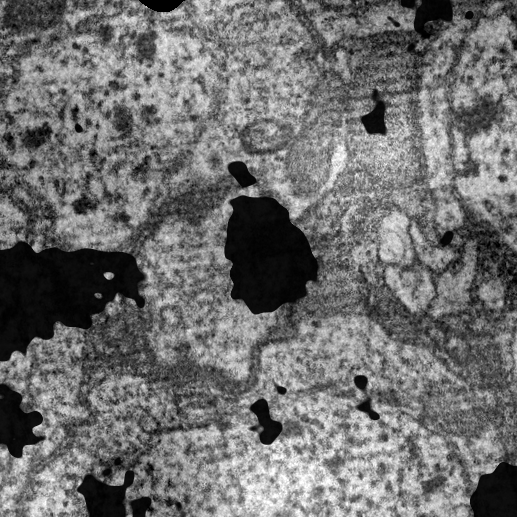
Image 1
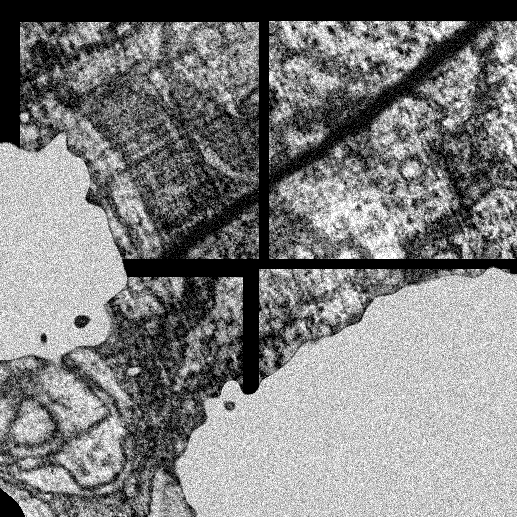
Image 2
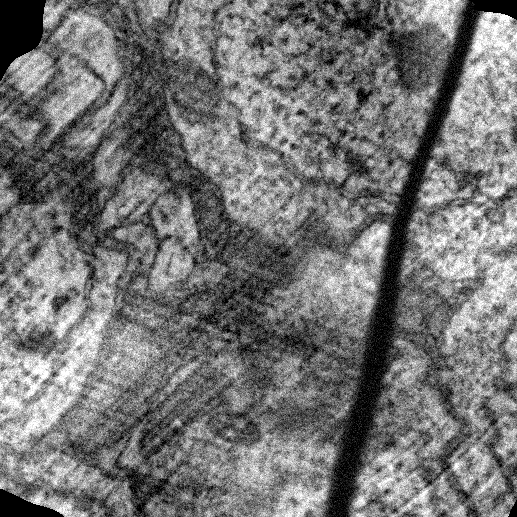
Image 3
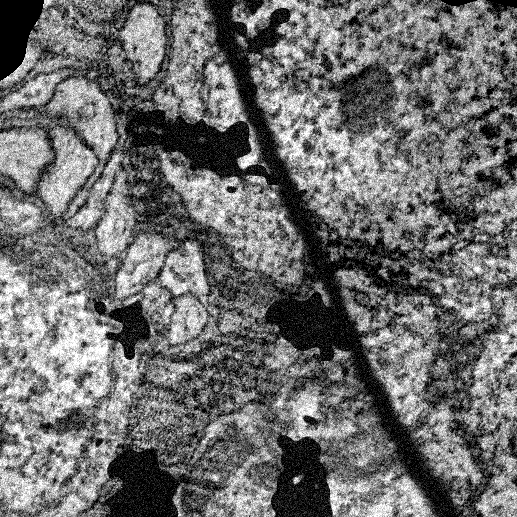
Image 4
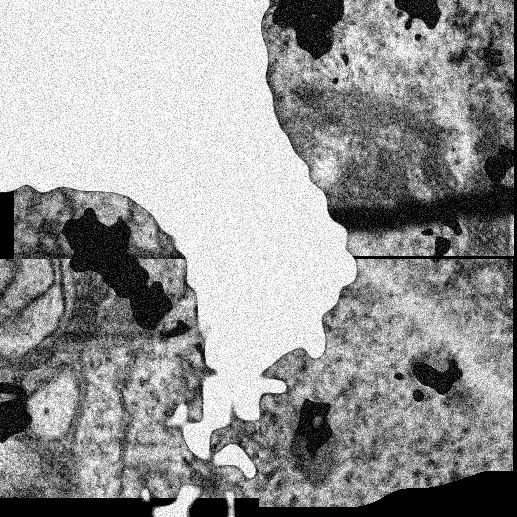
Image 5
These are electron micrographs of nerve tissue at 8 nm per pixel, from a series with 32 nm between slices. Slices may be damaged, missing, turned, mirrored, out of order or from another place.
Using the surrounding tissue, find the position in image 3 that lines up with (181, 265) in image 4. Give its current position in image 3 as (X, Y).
(170, 206)

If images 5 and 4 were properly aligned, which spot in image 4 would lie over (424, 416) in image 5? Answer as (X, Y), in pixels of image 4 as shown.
(462, 154)

